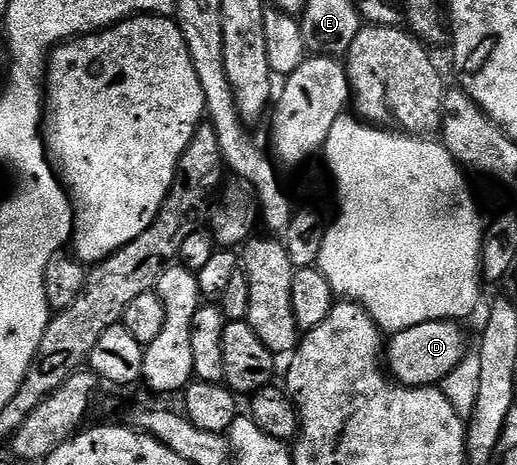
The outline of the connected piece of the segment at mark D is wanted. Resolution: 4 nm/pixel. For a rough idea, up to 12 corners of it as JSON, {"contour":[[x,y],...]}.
{"contour":[[420,322],[384,348],[404,388],[441,385],[467,355],[461,323]]}

